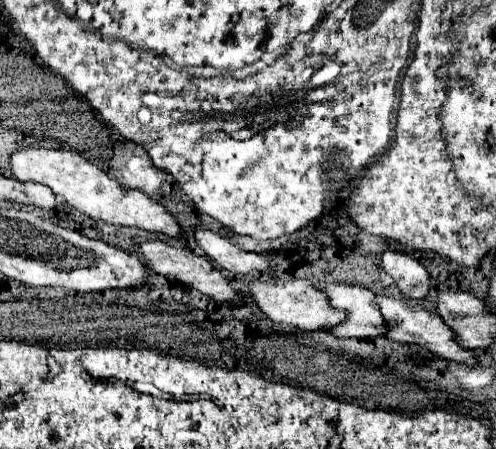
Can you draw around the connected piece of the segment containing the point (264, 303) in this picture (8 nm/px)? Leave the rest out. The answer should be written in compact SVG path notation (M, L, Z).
M296 279L286 285L254 281L250 283L250 293L252 293L252 299L258 303L258 307L268 317L274 317L276 323L288 323L302 331L326 331L340 325L348 317L342 309L334 309L330 305L326 293L318 291L310 281L304 281L304 279Z

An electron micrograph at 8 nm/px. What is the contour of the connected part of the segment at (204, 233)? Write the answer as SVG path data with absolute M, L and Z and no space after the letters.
M198 227L196 241L216 265L220 265L222 269L232 271L236 275L248 275L252 271L268 271L270 269L268 259L264 259L258 253L242 251L240 247L232 245L228 239L224 239L222 235L218 235L214 231Z

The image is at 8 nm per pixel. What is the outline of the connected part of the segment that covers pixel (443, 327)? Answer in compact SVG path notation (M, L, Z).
M378 295L376 301L378 301L378 307L380 307L384 319L388 321L388 337L390 339L400 341L400 343L416 343L416 345L428 349L430 353L434 353L442 359L450 359L450 361L456 361L456 363L464 363L468 367L476 367L476 363L478 363L476 351L474 349L464 349L462 345L458 345L456 339L454 339L452 329L438 315L428 313L422 307L416 307L416 305L408 307L408 305L404 305L402 301L398 301L394 297Z

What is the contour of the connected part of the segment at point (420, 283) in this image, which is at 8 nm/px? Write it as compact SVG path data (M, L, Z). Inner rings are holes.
M386 251L382 255L382 267L394 279L404 297L414 301L426 299L430 291L430 275L416 259L402 253Z

